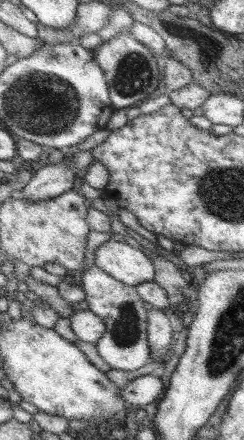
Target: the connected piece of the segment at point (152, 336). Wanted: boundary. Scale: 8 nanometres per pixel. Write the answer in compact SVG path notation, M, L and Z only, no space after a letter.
M149 307L146 332L149 351L151 351L150 361L157 361L157 359L165 357L165 354L169 351L174 332L171 321L163 311Z

